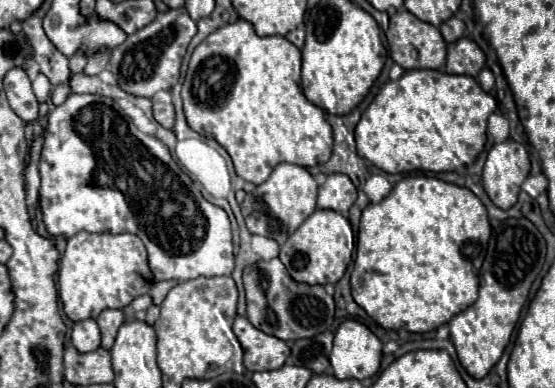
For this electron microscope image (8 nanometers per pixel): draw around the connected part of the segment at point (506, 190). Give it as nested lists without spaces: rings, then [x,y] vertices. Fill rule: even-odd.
[[[505,140],[495,144],[483,168],[483,188],[491,202],[501,208],[509,210],[521,192],[521,184],[529,176],[531,162],[527,148],[515,140]]]

